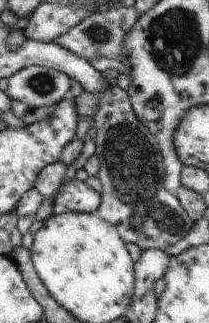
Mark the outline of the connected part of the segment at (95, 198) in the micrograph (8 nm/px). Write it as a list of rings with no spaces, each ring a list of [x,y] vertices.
[[[73,178],[61,187],[55,195],[53,204],[56,214],[69,212],[93,214],[100,206],[100,194],[93,191],[85,181]]]

